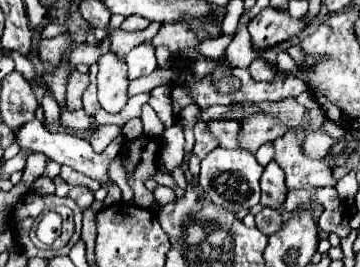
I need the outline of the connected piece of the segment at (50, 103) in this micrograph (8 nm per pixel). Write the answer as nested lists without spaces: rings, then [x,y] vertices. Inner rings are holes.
[[[51,89],[45,91],[41,105],[43,105],[43,109],[45,109],[45,119],[47,119],[49,123],[55,123],[55,121],[59,119],[59,103],[57,103],[57,99],[55,99],[55,95],[53,95]]]

